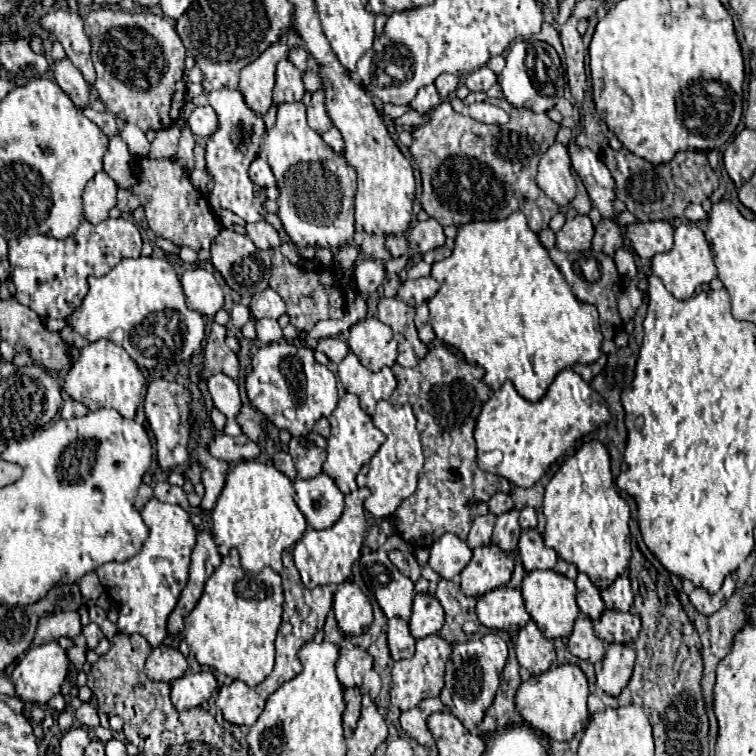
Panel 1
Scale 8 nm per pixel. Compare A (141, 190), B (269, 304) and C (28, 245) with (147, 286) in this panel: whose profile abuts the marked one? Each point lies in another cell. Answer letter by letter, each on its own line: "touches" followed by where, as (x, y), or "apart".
A: apart
B: apart
C: touches (99, 276)

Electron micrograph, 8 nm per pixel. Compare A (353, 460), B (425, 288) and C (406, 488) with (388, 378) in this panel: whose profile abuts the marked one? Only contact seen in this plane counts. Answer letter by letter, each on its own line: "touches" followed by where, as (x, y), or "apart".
A: touches (359, 403)
B: apart
C: touches (377, 403)

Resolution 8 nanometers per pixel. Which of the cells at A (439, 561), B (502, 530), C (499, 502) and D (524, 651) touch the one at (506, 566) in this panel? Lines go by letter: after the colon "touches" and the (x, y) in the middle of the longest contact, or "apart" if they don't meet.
A: touches (467, 563)
B: touches (502, 550)
C: apart
D: apart

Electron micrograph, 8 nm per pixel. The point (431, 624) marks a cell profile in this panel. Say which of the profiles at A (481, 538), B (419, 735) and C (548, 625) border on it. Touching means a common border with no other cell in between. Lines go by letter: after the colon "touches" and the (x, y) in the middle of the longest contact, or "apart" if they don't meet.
A: apart
B: apart
C: apart

